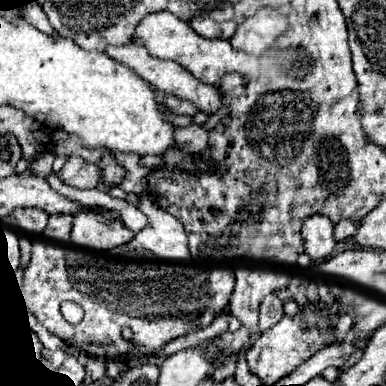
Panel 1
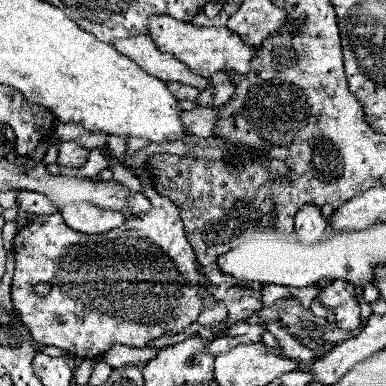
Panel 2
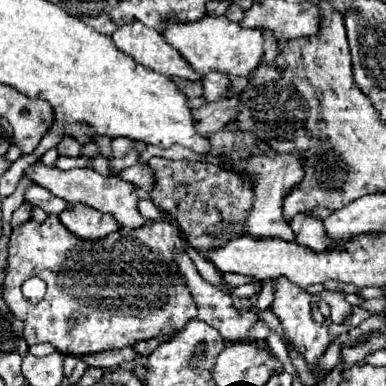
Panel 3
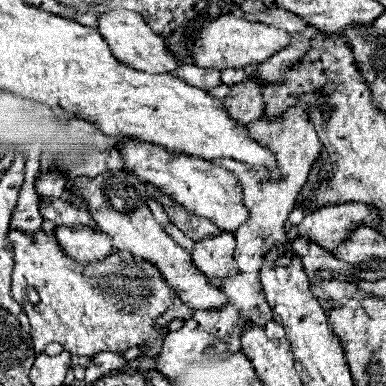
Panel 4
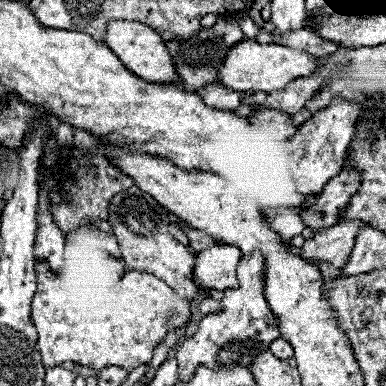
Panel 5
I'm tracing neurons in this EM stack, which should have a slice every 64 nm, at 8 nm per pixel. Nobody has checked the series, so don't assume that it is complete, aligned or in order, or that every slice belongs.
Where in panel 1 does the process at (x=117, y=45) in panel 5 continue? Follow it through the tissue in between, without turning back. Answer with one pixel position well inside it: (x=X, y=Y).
(x=166, y=77)

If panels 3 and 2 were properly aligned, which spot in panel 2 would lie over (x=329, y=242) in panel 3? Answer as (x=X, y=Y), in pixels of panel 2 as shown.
(x=327, y=239)

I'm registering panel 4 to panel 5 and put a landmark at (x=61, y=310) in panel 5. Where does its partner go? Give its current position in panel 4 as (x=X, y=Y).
(x=43, y=288)

